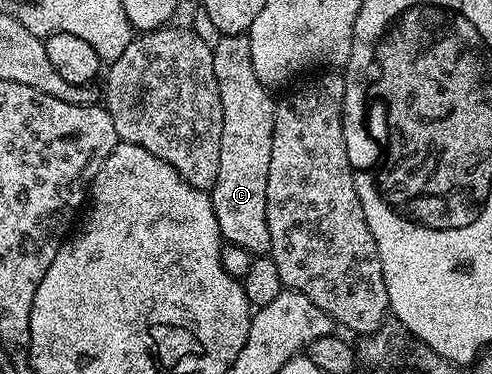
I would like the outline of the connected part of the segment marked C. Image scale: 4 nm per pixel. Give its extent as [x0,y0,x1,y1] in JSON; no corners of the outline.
[210,34,276,256]

